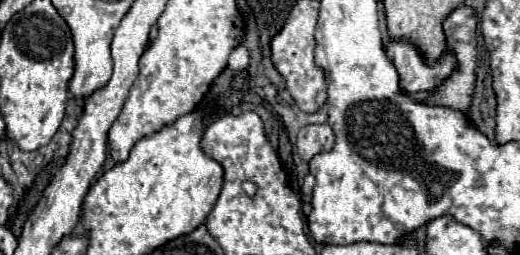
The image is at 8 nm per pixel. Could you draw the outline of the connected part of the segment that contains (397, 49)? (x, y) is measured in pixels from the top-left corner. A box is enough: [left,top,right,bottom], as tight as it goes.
[387,42,455,94]

